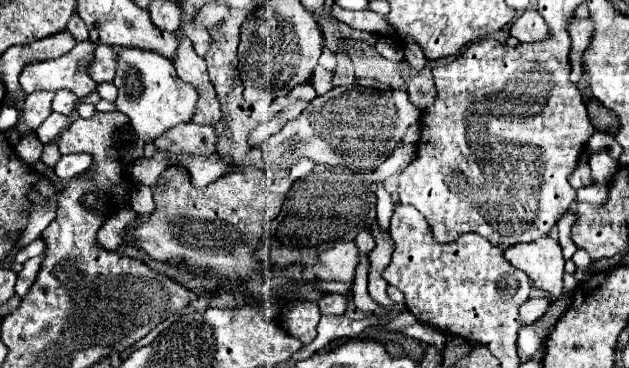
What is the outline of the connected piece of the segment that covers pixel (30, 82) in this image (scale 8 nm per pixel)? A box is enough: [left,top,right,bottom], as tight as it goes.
[19,40,98,98]

